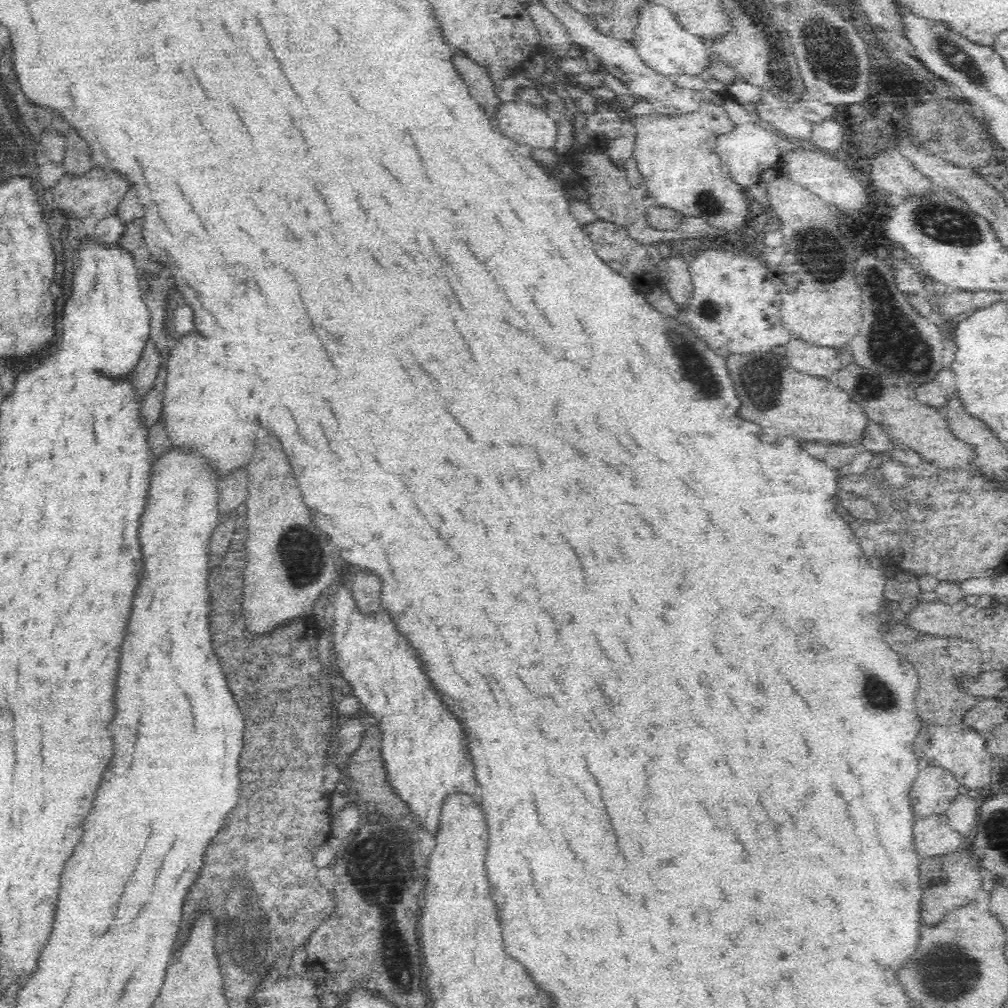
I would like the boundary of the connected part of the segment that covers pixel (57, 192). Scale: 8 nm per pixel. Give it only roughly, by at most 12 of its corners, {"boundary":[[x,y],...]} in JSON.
{"boundary":[[115,172],[64,174],[50,188],[74,220],[115,214],[128,184]]}

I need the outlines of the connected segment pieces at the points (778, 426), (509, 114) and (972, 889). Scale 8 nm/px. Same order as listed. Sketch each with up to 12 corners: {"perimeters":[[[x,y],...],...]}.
{"perimeters":[[[782,370],[769,440],[861,448],[870,420],[826,378]],[[522,98],[502,102],[496,128],[535,149],[552,150],[557,122]],[[970,852],[922,859],[920,922],[983,901]]]}

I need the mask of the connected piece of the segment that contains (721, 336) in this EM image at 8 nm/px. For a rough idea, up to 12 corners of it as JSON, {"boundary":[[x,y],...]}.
{"boundary":[[714,241],[678,319],[722,356],[790,340],[773,272]]}

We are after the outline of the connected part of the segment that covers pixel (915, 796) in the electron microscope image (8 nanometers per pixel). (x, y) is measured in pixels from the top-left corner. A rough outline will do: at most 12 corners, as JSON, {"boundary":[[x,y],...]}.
{"boundary":[[921,766],[909,792],[914,818],[944,815],[959,795],[953,772]]}

